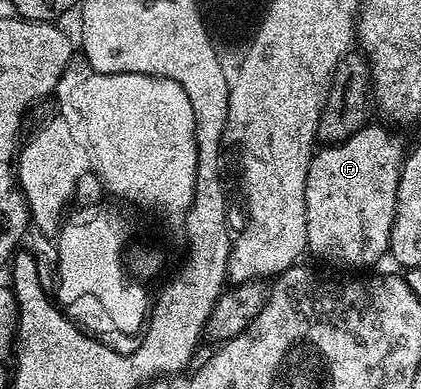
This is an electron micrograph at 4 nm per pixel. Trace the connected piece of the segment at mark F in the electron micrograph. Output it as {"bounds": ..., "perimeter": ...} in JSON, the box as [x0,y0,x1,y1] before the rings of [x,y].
{"bounds":[305,124,405,272],"perimeter":[[[365,124],[353,136],[349,136],[344,142],[324,145],[324,150],[316,149],[311,155],[309,172],[305,180],[305,232],[307,233],[307,249],[313,255],[316,254],[323,262],[332,262],[335,266],[348,266],[351,272],[363,272],[366,266],[371,266],[382,254],[388,253],[391,244],[391,233],[393,232],[393,220],[397,212],[397,184],[403,171],[403,159],[405,157],[405,146],[403,142],[386,125],[375,126],[376,124]]]}

